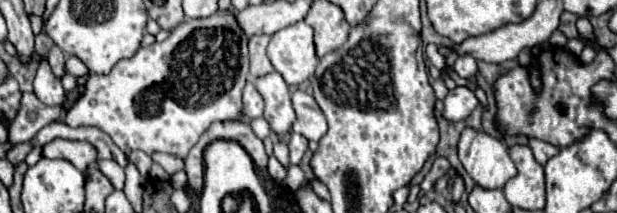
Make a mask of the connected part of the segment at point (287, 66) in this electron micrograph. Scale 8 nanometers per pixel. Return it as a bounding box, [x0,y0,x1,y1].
[268,21,318,85]

